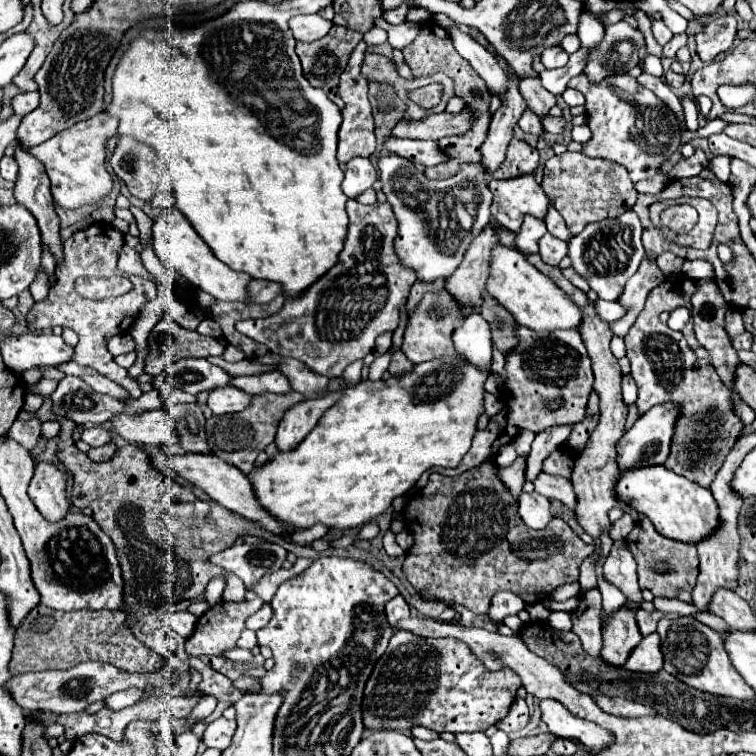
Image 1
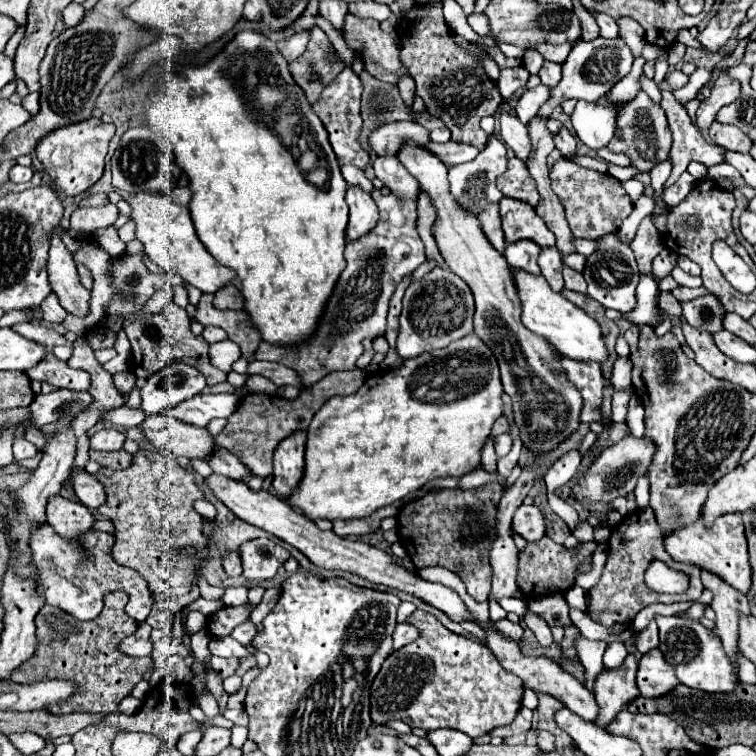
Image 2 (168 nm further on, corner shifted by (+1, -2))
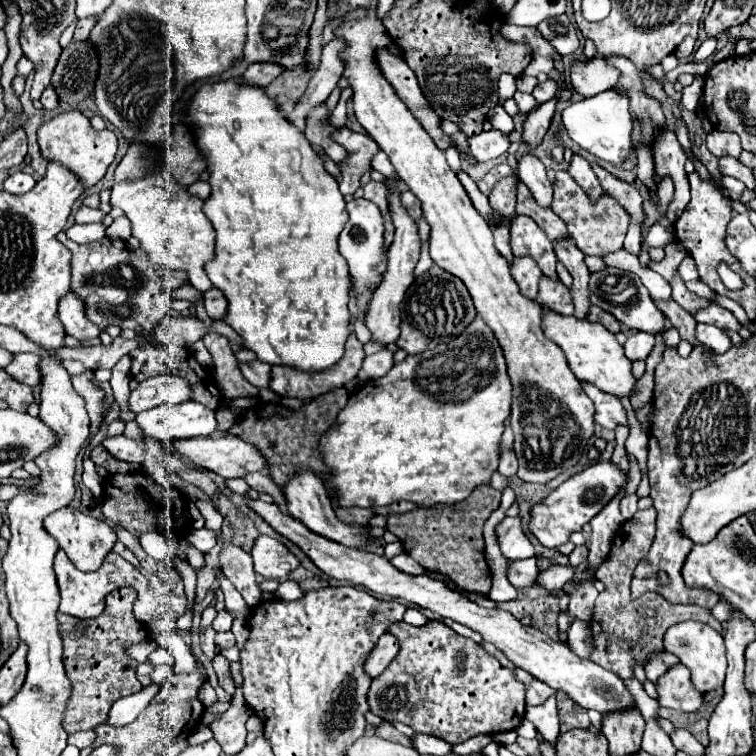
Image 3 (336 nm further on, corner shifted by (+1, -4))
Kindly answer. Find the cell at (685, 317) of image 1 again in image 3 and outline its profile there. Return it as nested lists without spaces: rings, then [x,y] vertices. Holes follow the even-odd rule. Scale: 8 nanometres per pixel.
[[[637,331],[637,333],[633,333],[627,341],[625,341],[625,357],[629,359],[629,361],[637,361],[637,359],[647,359],[647,355],[651,353],[651,349],[653,349],[653,343],[655,343],[655,339],[653,339],[653,335],[649,335],[649,333],[645,333],[645,331]]]

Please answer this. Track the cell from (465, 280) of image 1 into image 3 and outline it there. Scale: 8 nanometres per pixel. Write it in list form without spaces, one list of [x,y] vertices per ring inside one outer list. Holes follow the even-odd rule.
[[[505,179],[499,181],[491,195],[489,195],[491,209],[501,217],[503,223],[509,223],[515,217],[515,193],[513,193],[513,181]]]

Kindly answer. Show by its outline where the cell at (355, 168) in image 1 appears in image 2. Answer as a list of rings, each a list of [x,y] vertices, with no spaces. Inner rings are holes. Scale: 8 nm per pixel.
[[[353,185],[347,187],[345,199],[349,205],[349,225],[347,225],[345,233],[347,233],[349,241],[357,241],[357,239],[365,237],[377,225],[377,219],[379,219],[377,205],[369,193],[365,193]]]

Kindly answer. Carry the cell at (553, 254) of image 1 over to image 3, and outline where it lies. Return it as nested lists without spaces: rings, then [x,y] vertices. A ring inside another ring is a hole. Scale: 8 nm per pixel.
[[[547,275],[541,277],[537,303],[545,305],[549,309],[555,309],[557,313],[573,315],[573,299],[571,299],[571,293],[569,293],[569,289],[559,279],[551,279]]]

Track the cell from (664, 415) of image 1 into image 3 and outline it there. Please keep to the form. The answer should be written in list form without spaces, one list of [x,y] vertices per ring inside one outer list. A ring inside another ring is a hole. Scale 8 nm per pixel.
[[[599,461],[587,467],[585,471],[575,473],[565,483],[561,483],[555,491],[551,491],[545,501],[537,503],[531,509],[529,529],[545,547],[557,549],[569,541],[569,535],[573,531],[579,531],[585,523],[589,523],[621,491],[625,481],[627,481],[625,473],[613,461]]]

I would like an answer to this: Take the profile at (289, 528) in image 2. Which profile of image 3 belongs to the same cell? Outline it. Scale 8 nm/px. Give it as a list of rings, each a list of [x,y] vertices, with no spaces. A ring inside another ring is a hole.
[[[249,499],[247,505],[257,515],[261,515],[279,535],[293,541],[329,577],[339,579],[339,581],[349,581],[353,585],[363,585],[369,591],[379,593],[379,595],[405,599],[405,601],[415,603],[419,607],[425,607],[425,609],[429,609],[429,611],[433,611],[433,613],[437,613],[445,619],[453,619],[453,621],[477,631],[483,637],[483,641],[493,643],[497,649],[501,649],[515,667],[531,673],[533,677],[545,681],[549,687],[553,687],[557,691],[563,689],[581,707],[595,709],[599,713],[609,713],[609,711],[617,711],[617,709],[627,709],[627,705],[635,705],[635,701],[629,695],[629,691],[625,689],[621,677],[617,677],[615,673],[603,669],[601,665],[597,665],[593,661],[577,657],[561,641],[553,641],[545,633],[541,633],[533,627],[521,625],[509,611],[485,609],[485,607],[469,601],[467,597],[459,595],[457,591],[451,591],[441,581],[435,581],[435,579],[425,577],[425,575],[409,575],[409,573],[399,571],[383,555],[375,555],[375,553],[369,553],[365,549],[347,547],[347,545],[331,541],[323,535],[317,535],[317,533],[309,531],[301,521],[291,517],[289,513],[283,513],[277,503],[263,503],[259,499],[257,501]]]

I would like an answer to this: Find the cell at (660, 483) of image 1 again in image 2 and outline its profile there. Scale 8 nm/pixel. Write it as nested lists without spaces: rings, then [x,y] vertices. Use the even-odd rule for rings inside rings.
[[[739,513],[721,515],[711,529],[703,527],[703,521],[697,519],[693,525],[679,529],[665,537],[665,549],[667,553],[681,563],[691,563],[699,569],[707,569],[713,575],[721,577],[729,585],[733,585],[743,595],[749,593],[751,587],[751,563],[747,553],[747,539],[745,539],[745,527]]]

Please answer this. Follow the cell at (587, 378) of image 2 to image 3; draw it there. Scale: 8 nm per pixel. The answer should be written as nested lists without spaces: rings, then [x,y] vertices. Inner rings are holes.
[[[581,381],[581,387],[589,395],[589,399],[595,403],[595,423],[599,423],[605,429],[615,429],[617,425],[627,423],[625,409],[615,395],[609,395],[587,381]]]

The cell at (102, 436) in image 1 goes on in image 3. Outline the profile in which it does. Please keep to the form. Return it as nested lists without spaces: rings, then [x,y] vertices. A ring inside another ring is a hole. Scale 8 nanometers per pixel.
[[[123,435],[117,437],[107,437],[101,443],[113,457],[121,459],[121,461],[131,461],[131,463],[141,463],[143,461],[143,453],[145,453],[145,445],[143,441],[133,441],[127,439]]]

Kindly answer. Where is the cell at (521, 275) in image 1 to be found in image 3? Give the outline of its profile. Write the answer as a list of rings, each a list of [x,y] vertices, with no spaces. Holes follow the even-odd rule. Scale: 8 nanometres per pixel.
[[[543,307],[541,329],[547,339],[555,341],[571,367],[571,371],[579,377],[579,381],[589,381],[597,385],[601,391],[611,393],[615,397],[631,397],[635,377],[631,373],[631,361],[623,353],[623,345],[617,343],[615,335],[607,331],[601,323],[591,323],[587,319],[577,319],[575,315],[561,315],[553,309]]]

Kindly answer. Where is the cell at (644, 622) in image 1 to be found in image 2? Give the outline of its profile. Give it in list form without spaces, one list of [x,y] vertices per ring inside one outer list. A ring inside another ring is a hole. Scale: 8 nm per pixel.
[[[651,621],[651,625],[645,631],[637,633],[637,651],[645,655],[655,647],[659,647],[659,631],[657,631],[657,623]]]

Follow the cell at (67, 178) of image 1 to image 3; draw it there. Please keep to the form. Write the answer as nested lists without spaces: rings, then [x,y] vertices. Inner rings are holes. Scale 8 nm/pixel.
[[[77,109],[65,111],[47,123],[43,123],[37,131],[37,141],[41,147],[41,157],[45,157],[51,163],[61,163],[71,173],[75,173],[79,177],[83,189],[89,189],[103,179],[107,167],[111,165],[111,161],[115,159],[115,153],[117,153],[115,133],[109,129],[95,131],[91,127],[91,123],[87,121],[87,117]]]

